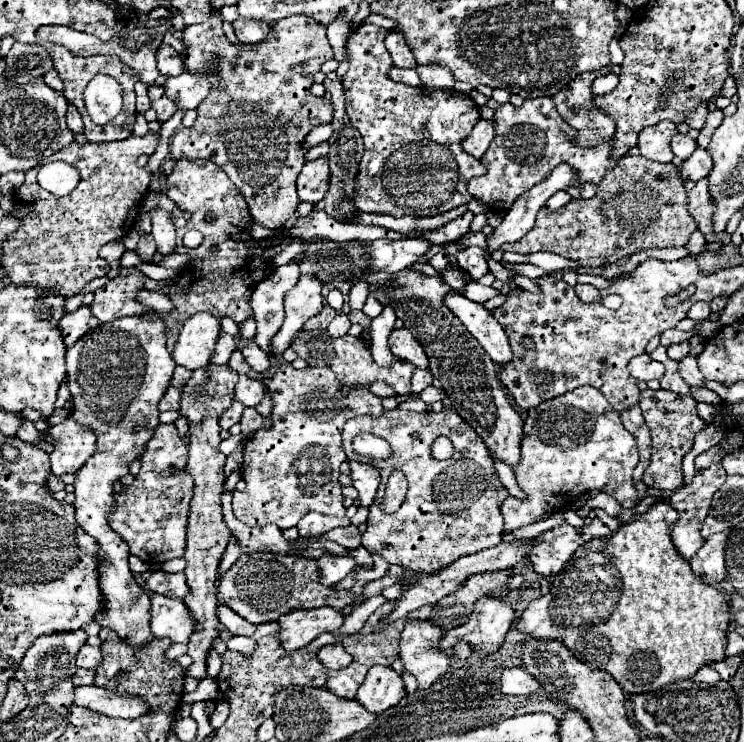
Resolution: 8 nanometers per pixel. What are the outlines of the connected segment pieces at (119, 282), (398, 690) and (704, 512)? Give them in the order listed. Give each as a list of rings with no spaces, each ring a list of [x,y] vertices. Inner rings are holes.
[[[124,268],[118,278],[98,288],[92,302],[92,316],[100,322],[110,322],[124,316],[152,316],[148,306],[136,300],[136,292],[144,288],[144,272],[138,268]]]
[[[374,666],[368,670],[364,684],[360,686],[356,700],[372,714],[380,714],[396,706],[404,698],[404,680],[388,666]]]
[[[712,464],[708,468],[702,468],[696,472],[696,476],[692,478],[690,484],[682,486],[680,490],[676,490],[670,498],[670,504],[678,510],[678,522],[674,524],[672,528],[672,542],[676,544],[678,552],[690,560],[702,546],[702,536],[700,536],[700,530],[702,530],[702,524],[708,516],[708,510],[710,510],[710,502],[712,502],[712,496],[714,492],[720,488],[720,484],[726,480],[727,474],[724,472],[724,468],[720,464]]]

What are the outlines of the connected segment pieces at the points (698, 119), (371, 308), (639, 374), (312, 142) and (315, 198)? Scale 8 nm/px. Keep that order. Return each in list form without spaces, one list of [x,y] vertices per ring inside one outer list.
[[[698,106],[698,108],[694,108],[692,112],[688,112],[686,116],[688,116],[688,118],[686,118],[686,122],[690,124],[690,128],[696,128],[696,130],[700,130],[700,128],[704,126],[704,122],[706,122],[708,108],[706,108],[706,106]]]
[[[368,296],[368,300],[366,300],[362,312],[364,312],[368,318],[376,318],[376,316],[382,314],[382,304],[380,304],[374,296]]]
[[[640,354],[632,358],[632,362],[628,364],[628,370],[636,380],[644,380],[644,382],[652,378],[660,380],[664,376],[664,366],[660,362],[654,362],[648,354]]]
[[[320,124],[320,126],[316,126],[308,136],[308,146],[312,148],[312,146],[316,146],[316,144],[322,144],[322,142],[326,142],[330,136],[332,136],[332,132],[334,132],[334,128],[330,126],[330,124]]]
[[[320,156],[318,160],[306,162],[300,176],[298,176],[298,196],[304,202],[320,202],[322,196],[328,190],[328,166],[322,164],[328,162],[326,156]]]

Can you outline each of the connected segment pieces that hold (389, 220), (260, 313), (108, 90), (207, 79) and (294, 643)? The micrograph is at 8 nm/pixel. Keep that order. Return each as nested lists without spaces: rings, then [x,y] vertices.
[[[460,206],[438,216],[413,216],[404,215],[402,218],[392,218],[392,216],[378,216],[378,214],[358,214],[358,224],[376,224],[376,226],[384,226],[388,230],[396,230],[402,234],[412,234],[414,230],[434,230],[458,216],[462,216],[468,210],[468,206]]]
[[[290,262],[286,266],[280,266],[274,270],[270,278],[260,282],[256,290],[252,292],[250,306],[254,310],[256,320],[256,344],[270,354],[272,352],[272,338],[278,334],[282,322],[284,322],[284,294],[296,286],[300,278],[300,262]]]
[[[104,74],[94,76],[84,90],[86,110],[96,124],[110,122],[122,110],[122,90],[120,84]]]
[[[182,72],[180,76],[166,78],[162,88],[164,88],[166,96],[176,102],[178,110],[192,110],[208,96],[208,90],[212,88],[212,82],[216,82],[214,78],[216,78],[216,74],[188,74],[188,72]]]
[[[332,608],[292,610],[278,618],[278,640],[284,650],[298,650],[312,642],[322,632],[334,632],[342,626],[344,614]]]

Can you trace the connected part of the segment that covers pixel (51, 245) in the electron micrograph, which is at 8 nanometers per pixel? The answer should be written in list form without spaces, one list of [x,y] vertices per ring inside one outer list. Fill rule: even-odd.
[[[150,132],[144,138],[132,134],[130,138],[126,138],[122,142],[98,142],[98,144],[72,142],[68,146],[64,146],[62,150],[58,150],[52,156],[52,160],[64,160],[68,164],[74,164],[80,170],[82,180],[80,180],[80,184],[76,186],[76,190],[72,194],[62,196],[62,198],[46,192],[38,186],[36,174],[38,174],[40,164],[25,172],[24,184],[19,188],[19,193],[14,194],[17,194],[18,202],[28,204],[32,208],[32,212],[30,212],[30,216],[22,216],[18,230],[8,234],[6,240],[4,240],[2,268],[6,270],[8,278],[16,286],[52,288],[60,296],[70,298],[70,296],[82,292],[82,288],[88,282],[92,282],[94,278],[106,276],[108,270],[110,270],[110,264],[106,260],[102,260],[98,256],[98,252],[104,244],[108,244],[112,240],[120,240],[134,226],[134,222],[138,218],[138,212],[140,212],[140,200],[148,194],[148,186],[150,186],[150,180],[152,180],[150,168],[148,166],[138,166],[138,158],[142,154],[146,154],[146,156],[154,154],[156,144],[158,144],[158,134]]]

